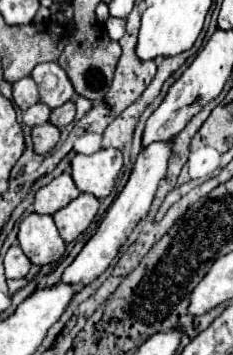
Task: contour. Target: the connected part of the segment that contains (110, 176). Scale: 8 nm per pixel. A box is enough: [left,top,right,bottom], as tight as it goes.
[71,149,123,199]

